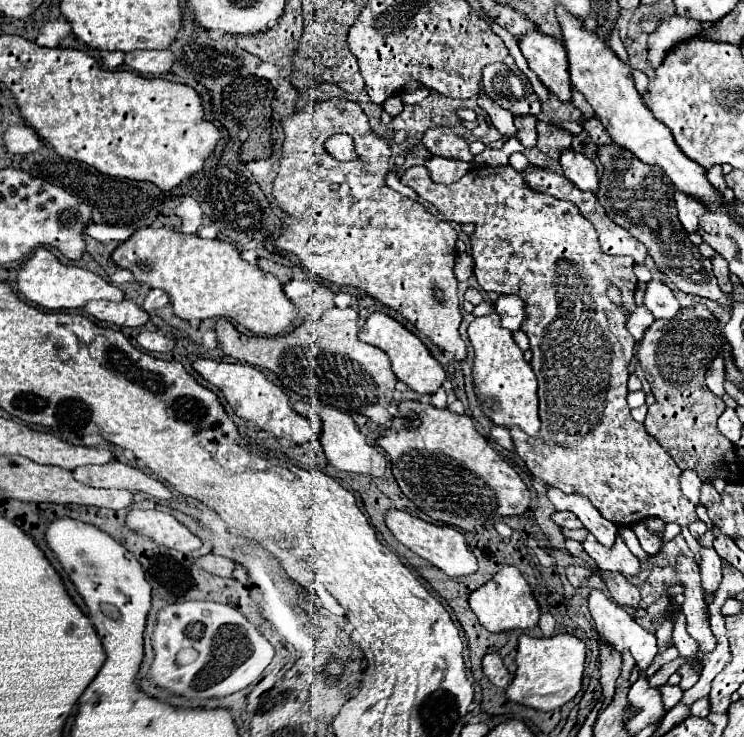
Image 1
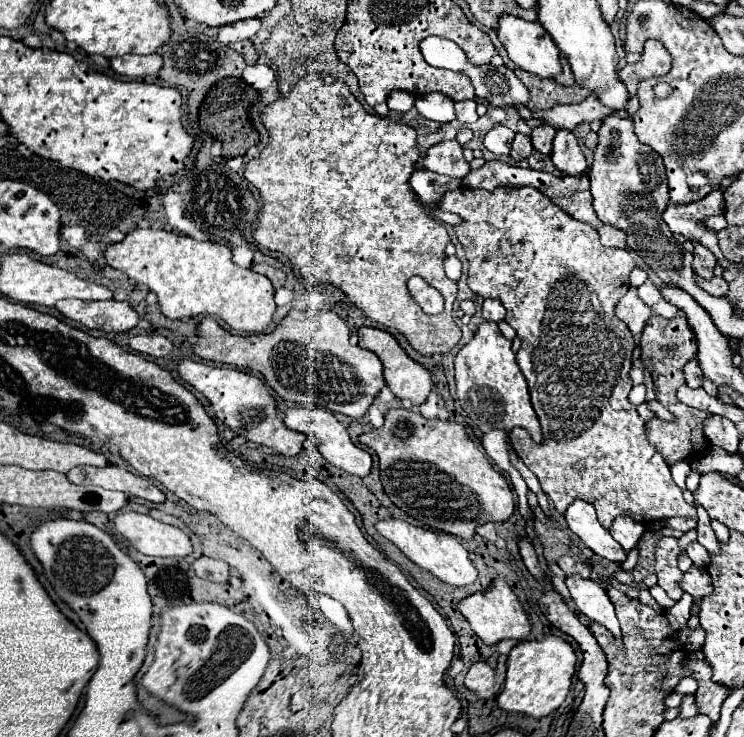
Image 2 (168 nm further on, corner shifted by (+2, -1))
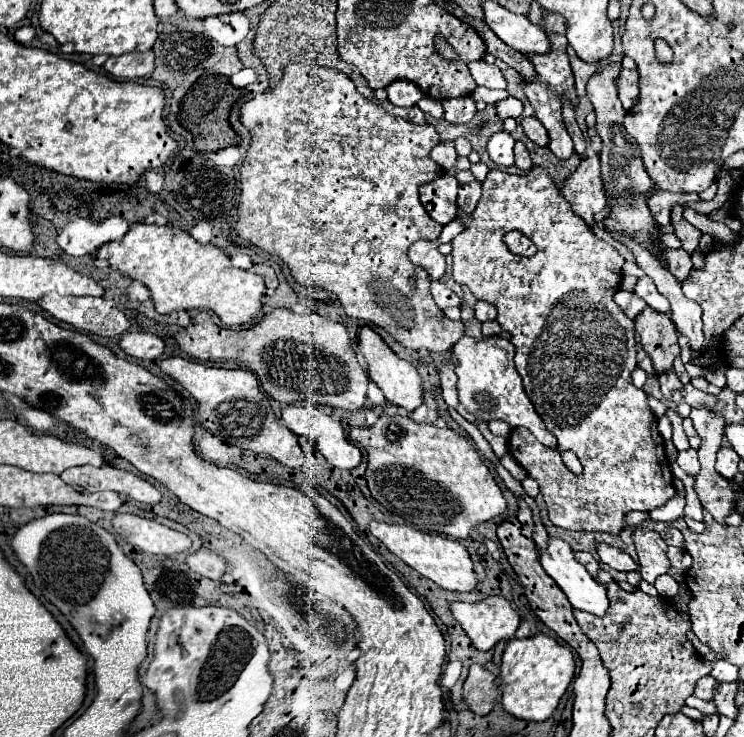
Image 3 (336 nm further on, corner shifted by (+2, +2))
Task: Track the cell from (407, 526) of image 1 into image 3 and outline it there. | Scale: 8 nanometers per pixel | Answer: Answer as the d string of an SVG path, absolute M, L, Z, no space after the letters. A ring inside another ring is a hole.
M369 523L367 531L375 535L391 553L395 553L403 563L415 569L419 575L435 581L439 587L449 591L475 591L477 579L473 571L473 561L467 549L457 541L443 535L429 535L405 525L387 525L387 523Z

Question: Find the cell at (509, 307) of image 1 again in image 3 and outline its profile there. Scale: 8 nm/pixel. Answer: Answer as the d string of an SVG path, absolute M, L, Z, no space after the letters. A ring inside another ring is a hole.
M477 301L475 303L475 317L483 323L483 321L493 321L497 317L497 309L491 307L489 303L485 301Z

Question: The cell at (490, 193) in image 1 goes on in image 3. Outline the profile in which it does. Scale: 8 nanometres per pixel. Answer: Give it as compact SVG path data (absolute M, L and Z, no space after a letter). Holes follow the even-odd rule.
M533 167L529 173L525 175L509 175L503 171L489 171L487 179L483 183L483 195L471 215L471 219L465 221L467 229L457 235L451 245L453 245L453 279L457 283L463 283L469 287L469 291L481 299L487 301L491 305L497 307L497 323L501 327L505 327L507 333L511 333L511 343L515 345L515 369L519 371L521 379L523 379L523 389L529 395L531 403L535 405L535 411L541 415L545 427L551 429L551 433L557 437L559 441L559 449L571 449L577 453L581 465L583 465L583 475L575 477L565 465L563 461L531 461L531 465L527 465L527 473L529 477L533 477L541 489L541 495L545 499L547 505L547 513L553 525L569 529L569 531L603 531L603 533L621 533L625 529L625 513L639 509L639 511L651 511L655 507L665 505L673 495L675 495L675 487L673 483L673 475L669 469L669 461L663 449L663 437L657 431L657 417L651 413L649 405L647 405L647 395L643 389L633 387L631 383L631 371L635 369L635 329L633 329L633 321L625 317L625 313L619 309L619 305L613 301L613 293L615 289L619 289L621 283L621 267L625 263L625 259L619 255L619 251L615 247L611 247L609 243L605 243L603 239L595 237L591 233L591 229L587 227L587 223L581 217L575 217L575 213L571 213L571 207L567 205L567 201L563 201L563 195L559 193L557 185L553 183L553 179L549 177L549 173L543 167ZM519 229L521 233L525 233L533 243L537 243L537 253L535 257L515 257L513 253L509 253L507 245L503 243L503 235L507 231Z

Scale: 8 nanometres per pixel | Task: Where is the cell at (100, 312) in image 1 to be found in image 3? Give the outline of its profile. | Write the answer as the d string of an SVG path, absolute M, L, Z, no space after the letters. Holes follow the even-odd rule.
M47 293L37 305L51 317L91 335L115 337L125 333L131 325L117 303L105 297L61 297L59 293Z

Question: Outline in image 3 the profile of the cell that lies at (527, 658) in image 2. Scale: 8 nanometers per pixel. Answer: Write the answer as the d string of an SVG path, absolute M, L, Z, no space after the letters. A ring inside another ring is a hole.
M547 635L527 639L511 639L503 651L501 661L501 703L507 713L525 721L547 721L559 705L575 675L575 659L567 647Z

